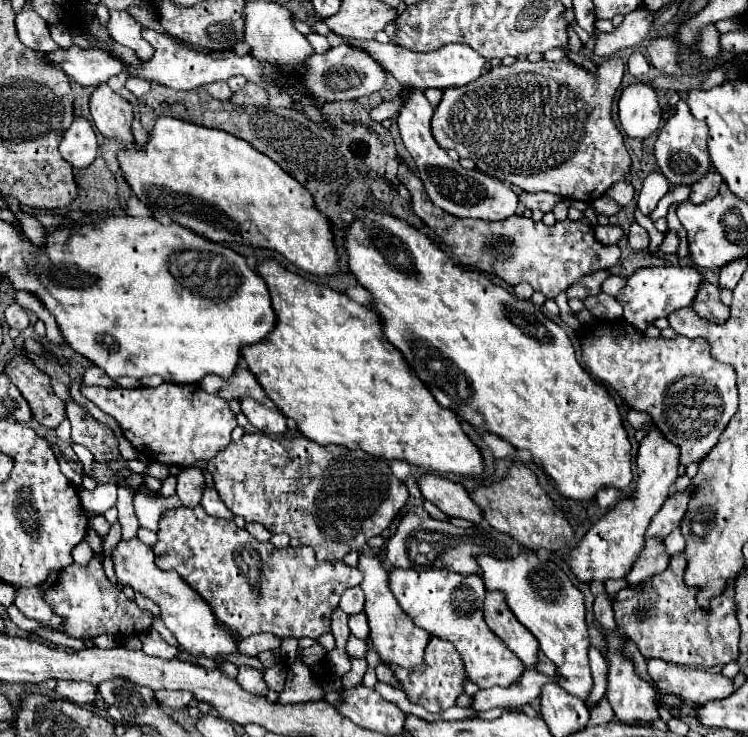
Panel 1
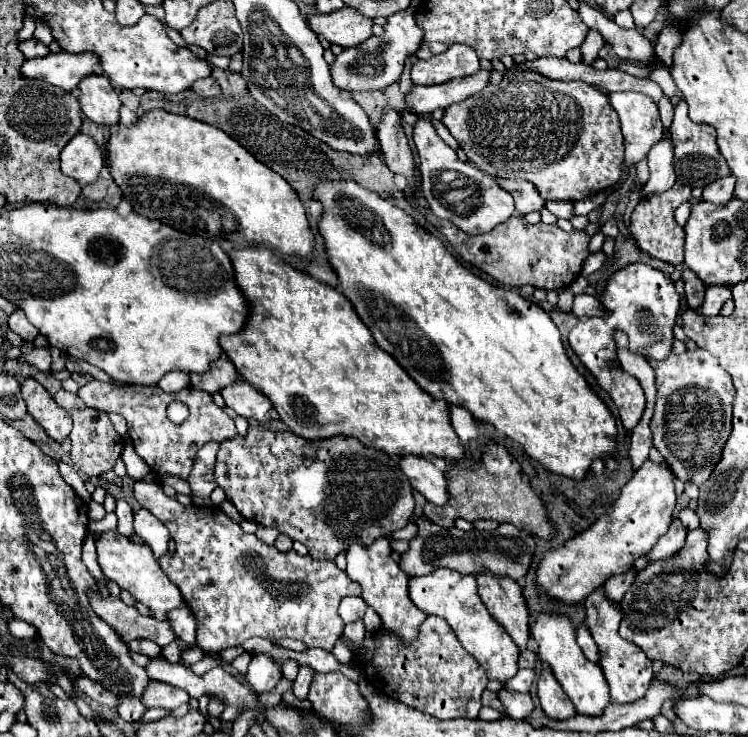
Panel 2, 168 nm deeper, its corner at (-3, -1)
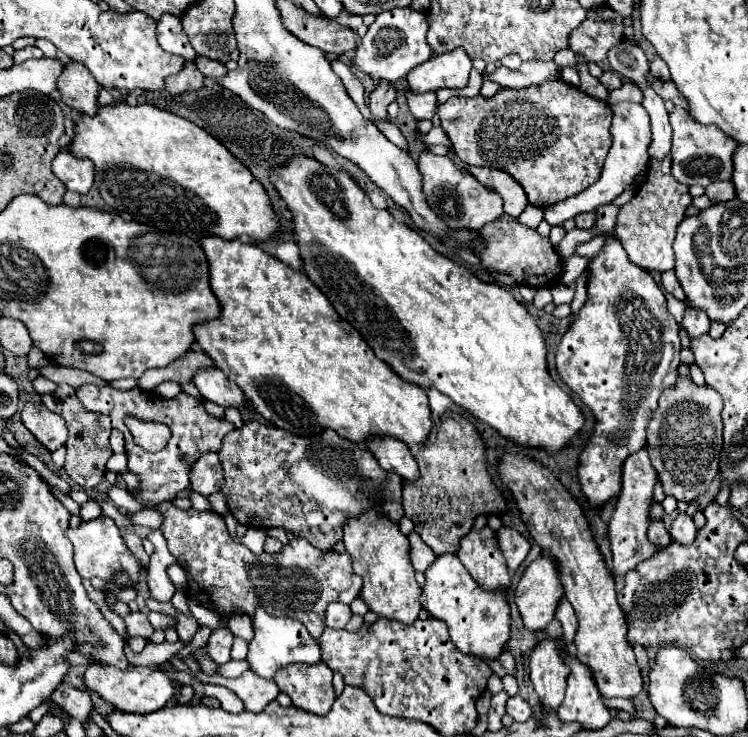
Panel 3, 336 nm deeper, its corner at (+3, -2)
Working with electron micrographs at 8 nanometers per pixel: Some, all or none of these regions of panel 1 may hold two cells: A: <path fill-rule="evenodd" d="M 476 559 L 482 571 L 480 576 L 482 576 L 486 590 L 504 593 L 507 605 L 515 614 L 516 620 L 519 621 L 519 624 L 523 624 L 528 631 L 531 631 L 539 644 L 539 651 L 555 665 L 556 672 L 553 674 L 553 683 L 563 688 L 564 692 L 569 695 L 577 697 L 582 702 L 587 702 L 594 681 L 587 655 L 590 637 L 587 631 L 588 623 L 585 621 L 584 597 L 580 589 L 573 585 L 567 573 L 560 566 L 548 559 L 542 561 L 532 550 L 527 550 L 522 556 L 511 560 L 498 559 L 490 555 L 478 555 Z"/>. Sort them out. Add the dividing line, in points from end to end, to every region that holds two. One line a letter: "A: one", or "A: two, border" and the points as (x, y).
A: one

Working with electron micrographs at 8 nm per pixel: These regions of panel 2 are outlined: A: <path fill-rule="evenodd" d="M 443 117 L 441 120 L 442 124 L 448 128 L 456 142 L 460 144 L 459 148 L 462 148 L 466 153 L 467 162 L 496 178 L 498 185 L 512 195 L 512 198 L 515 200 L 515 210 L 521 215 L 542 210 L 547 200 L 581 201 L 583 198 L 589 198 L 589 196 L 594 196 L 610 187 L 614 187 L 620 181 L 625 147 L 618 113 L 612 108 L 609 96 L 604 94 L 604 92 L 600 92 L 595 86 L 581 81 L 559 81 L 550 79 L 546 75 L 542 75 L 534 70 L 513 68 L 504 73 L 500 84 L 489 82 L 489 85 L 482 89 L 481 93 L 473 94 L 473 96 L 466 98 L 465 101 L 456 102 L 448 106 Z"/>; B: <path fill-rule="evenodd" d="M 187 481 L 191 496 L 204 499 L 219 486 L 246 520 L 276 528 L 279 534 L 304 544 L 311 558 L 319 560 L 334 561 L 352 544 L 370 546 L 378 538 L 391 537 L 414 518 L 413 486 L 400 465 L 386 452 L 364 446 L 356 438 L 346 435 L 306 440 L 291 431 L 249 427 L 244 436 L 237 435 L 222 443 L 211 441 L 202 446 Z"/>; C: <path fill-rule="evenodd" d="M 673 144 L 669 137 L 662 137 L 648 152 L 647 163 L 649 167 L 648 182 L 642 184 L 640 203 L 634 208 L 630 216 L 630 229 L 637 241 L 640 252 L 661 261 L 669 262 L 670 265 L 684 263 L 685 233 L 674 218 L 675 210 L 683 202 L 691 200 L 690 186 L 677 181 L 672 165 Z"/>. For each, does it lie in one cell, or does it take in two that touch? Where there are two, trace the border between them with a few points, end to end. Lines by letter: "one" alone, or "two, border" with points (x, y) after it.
A: two, border (496, 178), (504, 177), (529, 181), (545, 201)
B: two, border (219, 443), (212, 474), (217, 485)
C: two, border (676, 180), (665, 191), (652, 194), (641, 201)

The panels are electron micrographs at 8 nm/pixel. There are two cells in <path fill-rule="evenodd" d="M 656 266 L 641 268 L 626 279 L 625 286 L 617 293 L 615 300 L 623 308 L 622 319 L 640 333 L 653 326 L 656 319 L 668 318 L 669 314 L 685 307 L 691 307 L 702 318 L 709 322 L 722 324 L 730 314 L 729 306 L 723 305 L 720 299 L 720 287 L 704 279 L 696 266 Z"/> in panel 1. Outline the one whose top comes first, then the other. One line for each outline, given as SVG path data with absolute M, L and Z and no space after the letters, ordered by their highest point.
M687 264L681 266L656 266L641 268L626 279L625 286L617 293L615 300L623 308L622 319L640 333L653 326L656 319L668 318L669 314L679 309L689 307L695 300L695 294L702 285L704 276L696 266Z
M703 280L702 285L699 285L699 291L690 307L700 317L718 324L727 321L730 314L729 306L723 305L720 299L720 287L707 280Z

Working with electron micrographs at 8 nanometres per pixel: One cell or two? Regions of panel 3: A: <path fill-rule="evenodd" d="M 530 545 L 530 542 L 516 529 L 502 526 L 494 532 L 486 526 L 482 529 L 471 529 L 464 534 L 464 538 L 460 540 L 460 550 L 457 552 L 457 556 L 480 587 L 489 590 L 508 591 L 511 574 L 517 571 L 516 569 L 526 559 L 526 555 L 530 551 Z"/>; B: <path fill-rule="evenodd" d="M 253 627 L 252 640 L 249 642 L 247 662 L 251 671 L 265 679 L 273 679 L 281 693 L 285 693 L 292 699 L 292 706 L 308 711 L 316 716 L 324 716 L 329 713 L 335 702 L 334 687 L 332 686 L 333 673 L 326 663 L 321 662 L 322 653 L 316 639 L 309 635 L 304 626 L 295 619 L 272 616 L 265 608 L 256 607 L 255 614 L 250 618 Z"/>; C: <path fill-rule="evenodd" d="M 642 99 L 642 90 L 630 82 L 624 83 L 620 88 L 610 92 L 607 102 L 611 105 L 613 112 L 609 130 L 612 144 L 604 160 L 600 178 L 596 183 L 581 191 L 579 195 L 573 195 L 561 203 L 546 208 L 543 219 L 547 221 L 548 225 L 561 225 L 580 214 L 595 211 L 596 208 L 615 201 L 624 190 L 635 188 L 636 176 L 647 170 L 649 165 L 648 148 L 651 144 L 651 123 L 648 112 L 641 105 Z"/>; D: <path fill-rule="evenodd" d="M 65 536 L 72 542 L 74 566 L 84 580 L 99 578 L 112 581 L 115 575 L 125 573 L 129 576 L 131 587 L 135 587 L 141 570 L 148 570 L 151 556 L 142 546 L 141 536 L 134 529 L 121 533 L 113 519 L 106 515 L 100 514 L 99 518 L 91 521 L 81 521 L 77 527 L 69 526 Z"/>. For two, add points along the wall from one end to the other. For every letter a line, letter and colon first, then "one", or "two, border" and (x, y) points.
A: two, border (495, 531), (496, 543), (504, 557), (510, 574)
B: two, border (321, 662), (313, 664), (290, 663), (280, 668), (273, 675), (273, 678)
C: two, border (640, 104), (622, 101), (611, 106)
D: two, border (122, 533), (121, 537), (127, 549), (143, 567)

